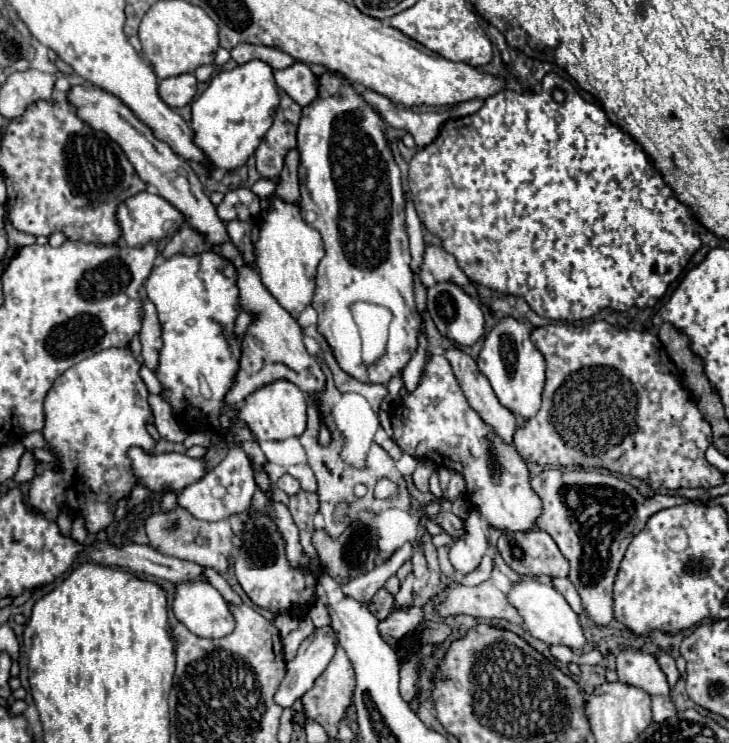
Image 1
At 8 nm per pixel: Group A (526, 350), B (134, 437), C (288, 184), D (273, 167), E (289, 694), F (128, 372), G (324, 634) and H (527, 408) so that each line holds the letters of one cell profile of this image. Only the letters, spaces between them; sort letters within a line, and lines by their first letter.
A H
B F
C
D
E G

